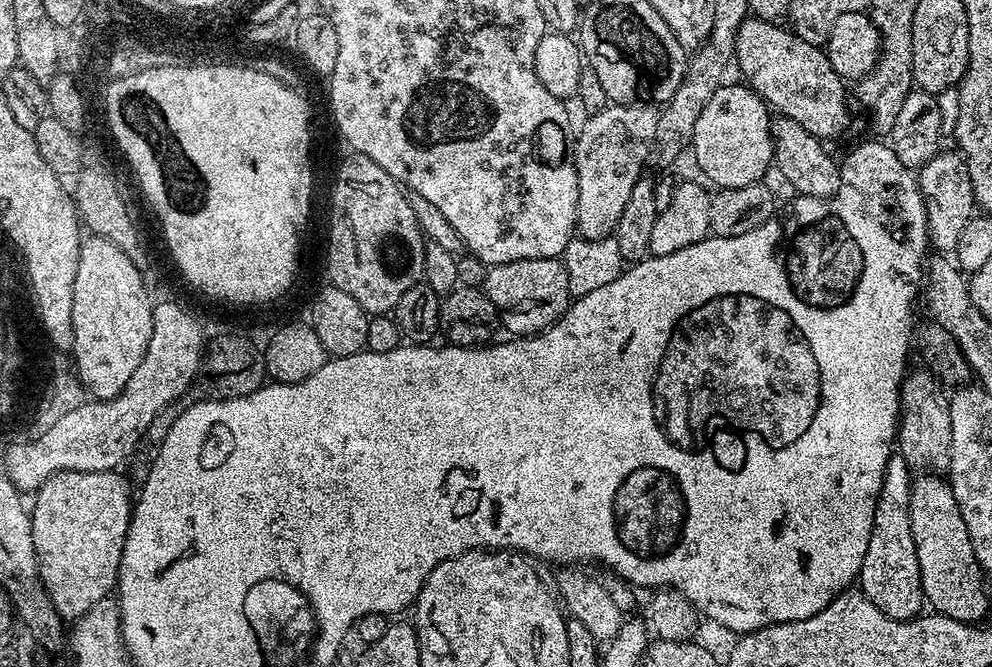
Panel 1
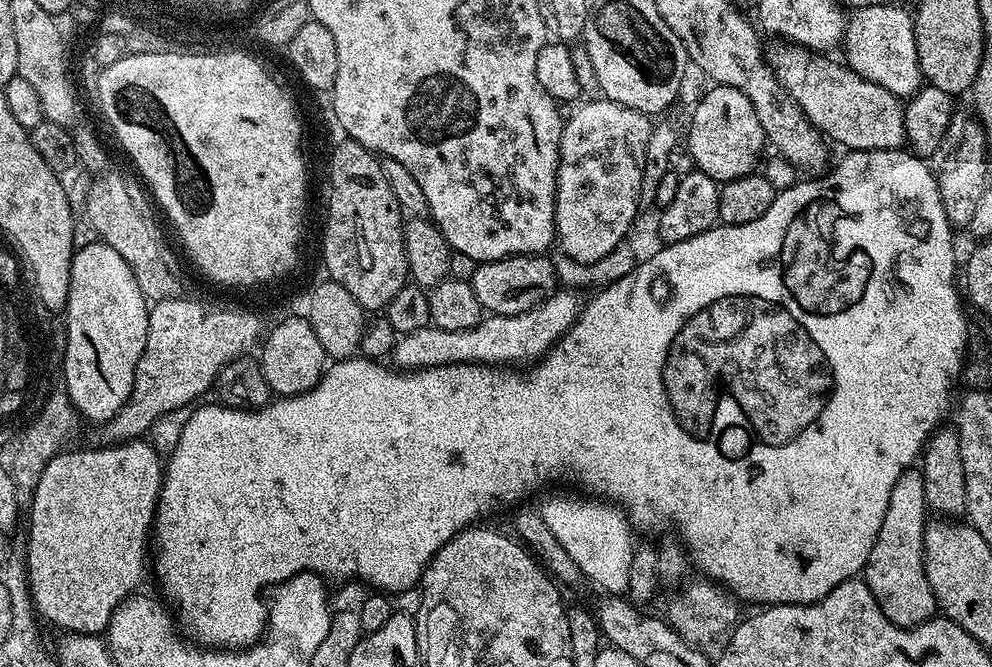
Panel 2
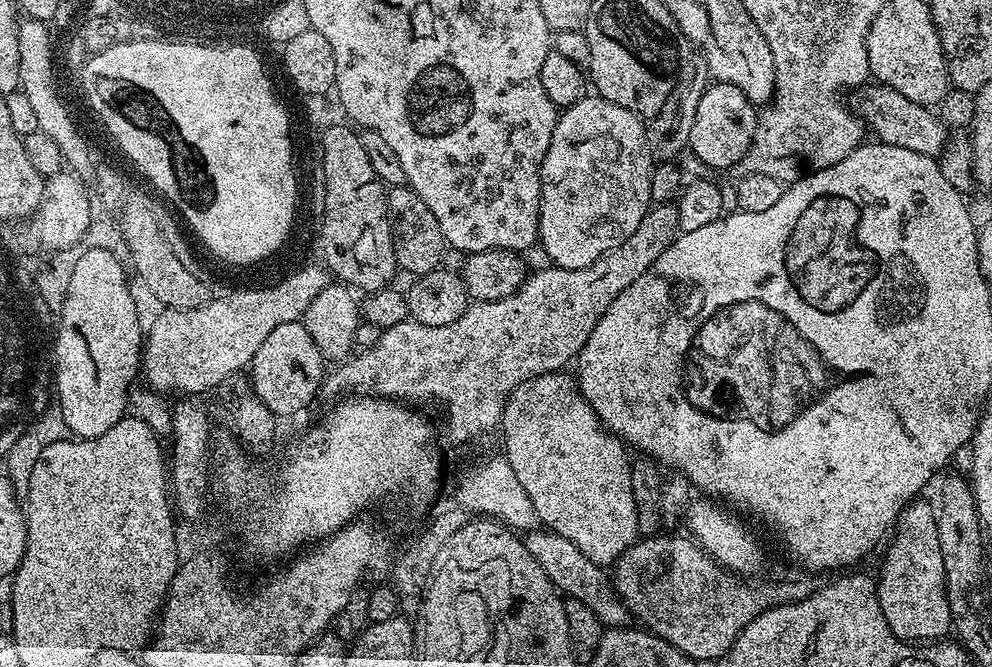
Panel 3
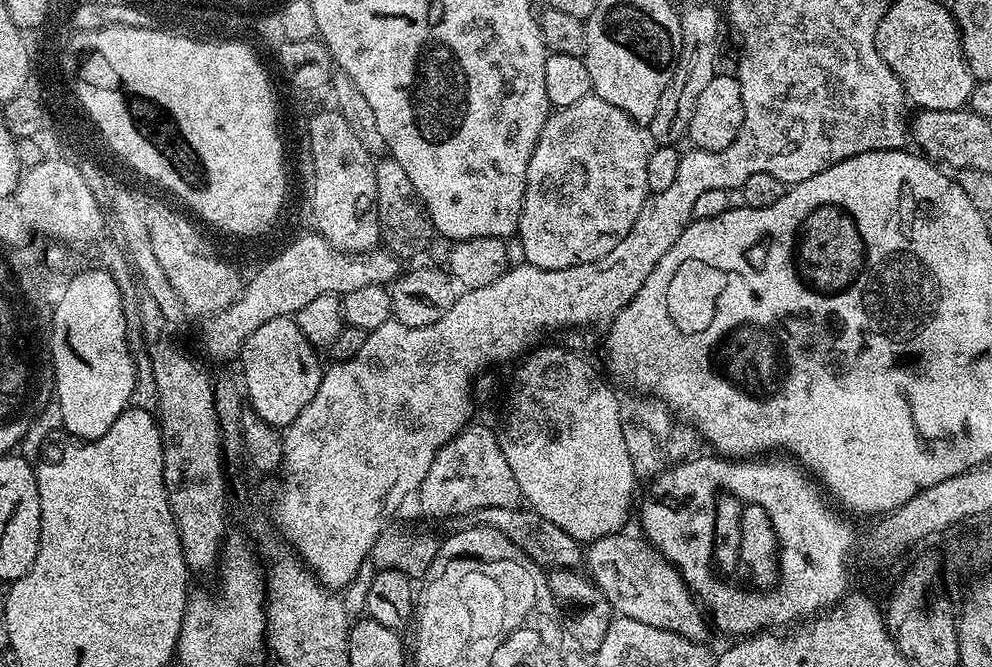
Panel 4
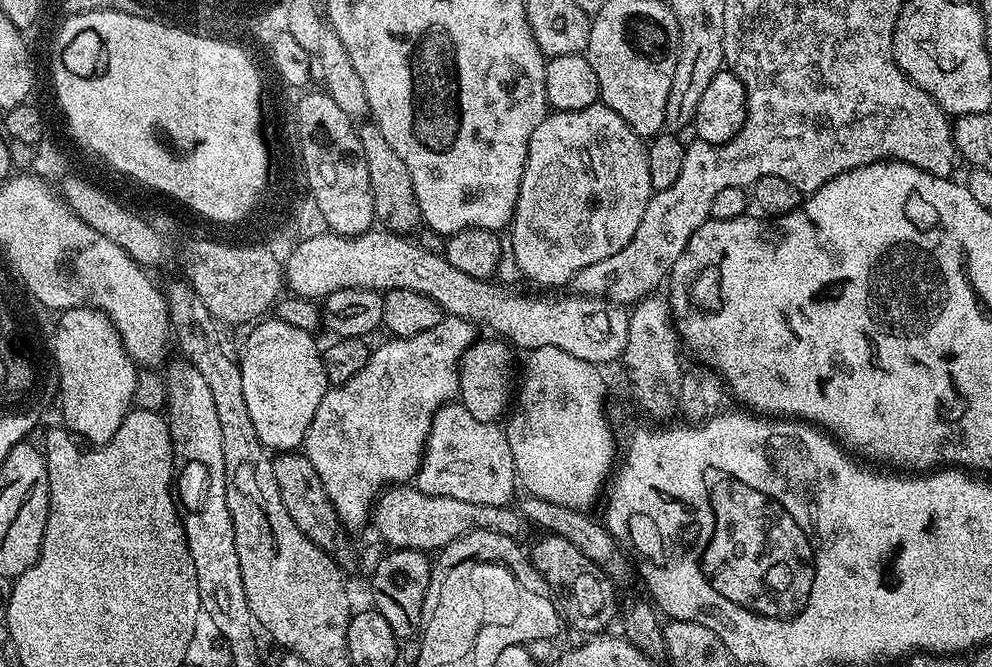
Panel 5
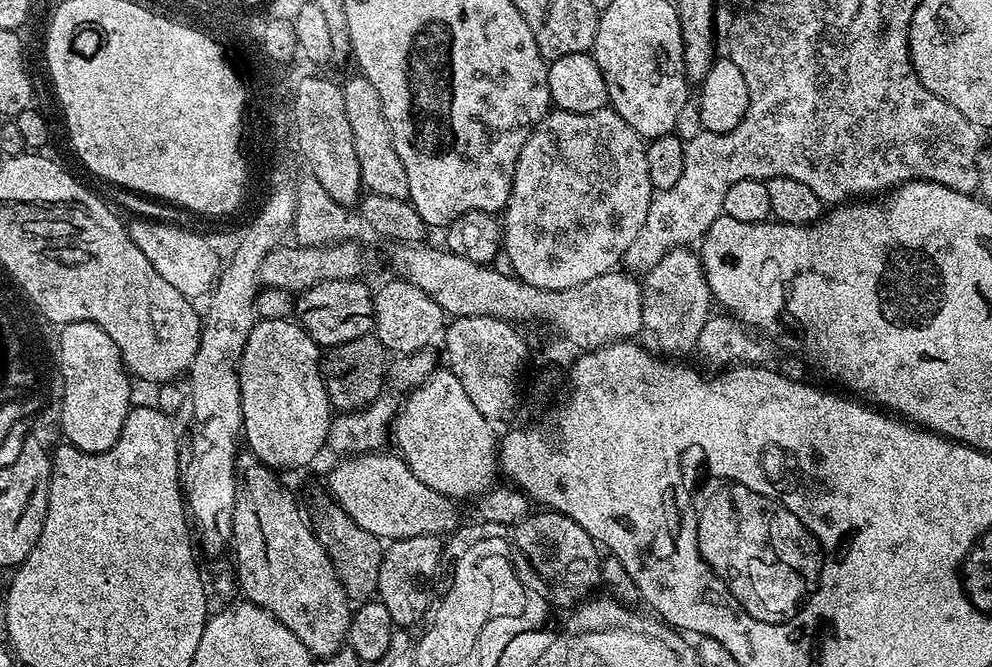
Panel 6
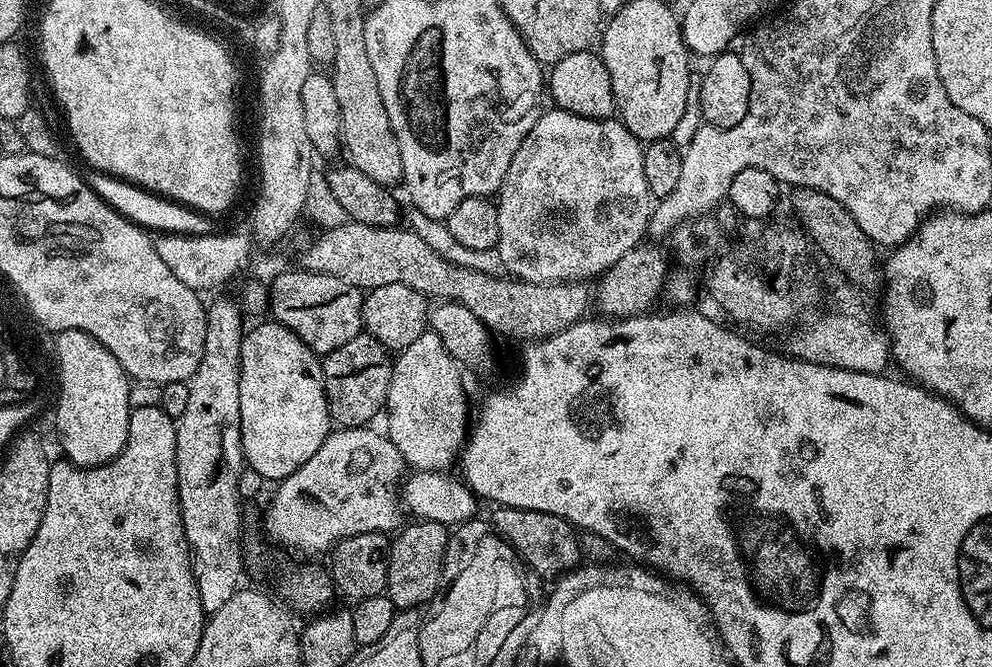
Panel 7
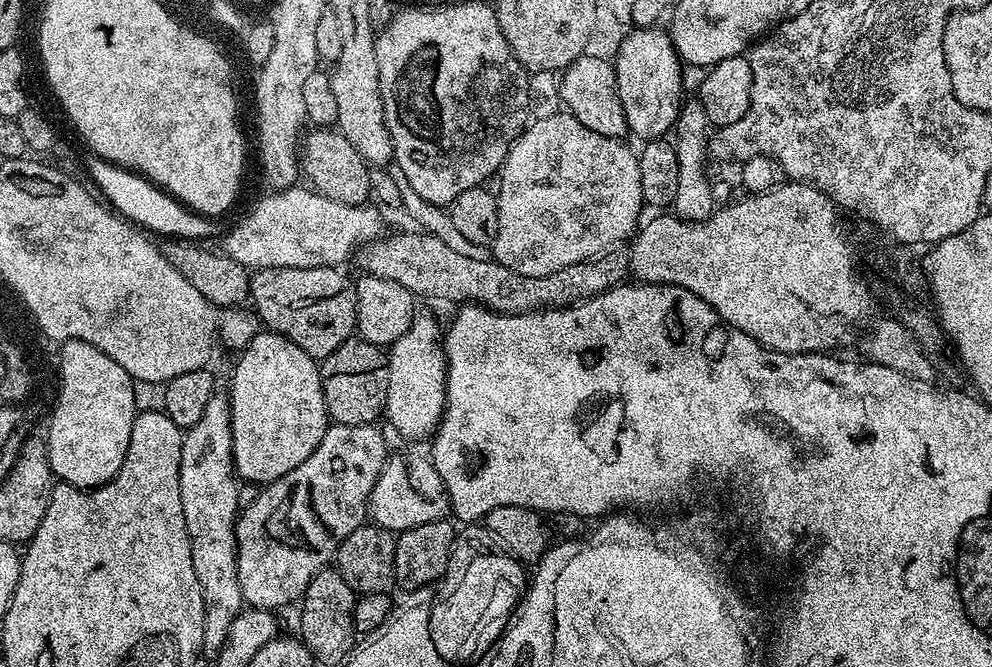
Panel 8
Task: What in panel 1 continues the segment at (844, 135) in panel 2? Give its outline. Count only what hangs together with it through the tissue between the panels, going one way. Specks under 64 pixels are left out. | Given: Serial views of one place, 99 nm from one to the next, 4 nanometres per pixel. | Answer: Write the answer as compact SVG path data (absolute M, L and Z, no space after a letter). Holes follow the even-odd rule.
M749 15L738 26L735 67L744 71L743 79L773 113L794 118L810 134L829 142L848 128L848 104L844 101L845 81L830 66L827 51L821 45L802 42L796 33L779 23Z

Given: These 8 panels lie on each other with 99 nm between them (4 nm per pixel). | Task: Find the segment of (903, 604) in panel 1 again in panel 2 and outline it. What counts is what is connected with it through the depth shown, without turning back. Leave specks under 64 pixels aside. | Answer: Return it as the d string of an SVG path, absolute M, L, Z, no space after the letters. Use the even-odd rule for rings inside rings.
M916 466L907 468L898 482L894 482L890 506L886 506L886 518L882 518L882 530L878 530L874 550L870 550L870 558L862 573L882 614L900 628L924 624L938 612L936 595L930 588L924 569L924 529L928 527L929 519L923 471Z

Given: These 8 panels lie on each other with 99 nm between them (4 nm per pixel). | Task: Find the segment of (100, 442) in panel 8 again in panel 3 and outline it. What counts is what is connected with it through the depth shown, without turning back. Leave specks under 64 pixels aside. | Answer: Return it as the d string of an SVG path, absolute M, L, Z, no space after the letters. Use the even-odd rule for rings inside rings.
M86 250L86 254L75 263L72 273L70 274L70 286L68 287L68 293L66 294L66 302L62 309L62 314L59 316L58 323L55 325L55 330L58 332L58 338L56 340L57 346L57 358L54 363L54 396L58 401L58 407L62 418L66 418L66 426L69 433L73 437L89 440L90 438L98 438L102 434L106 434L106 430L110 430L110 426L114 426L118 421L124 419L126 415L126 405L128 402L128 389L133 387L135 378L137 379L138 373L142 368L142 319L135 312L134 300L131 298L130 276L122 265L121 257L115 256L114 253L110 253L108 250Z

